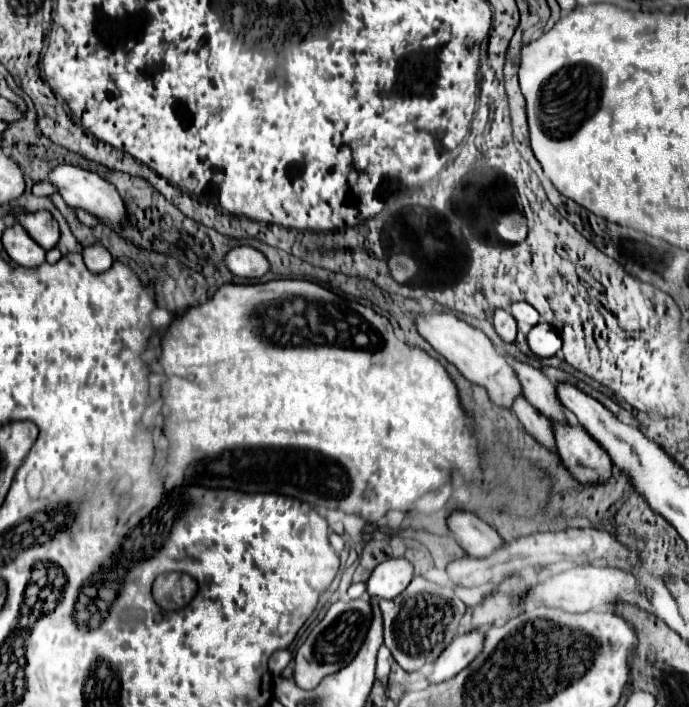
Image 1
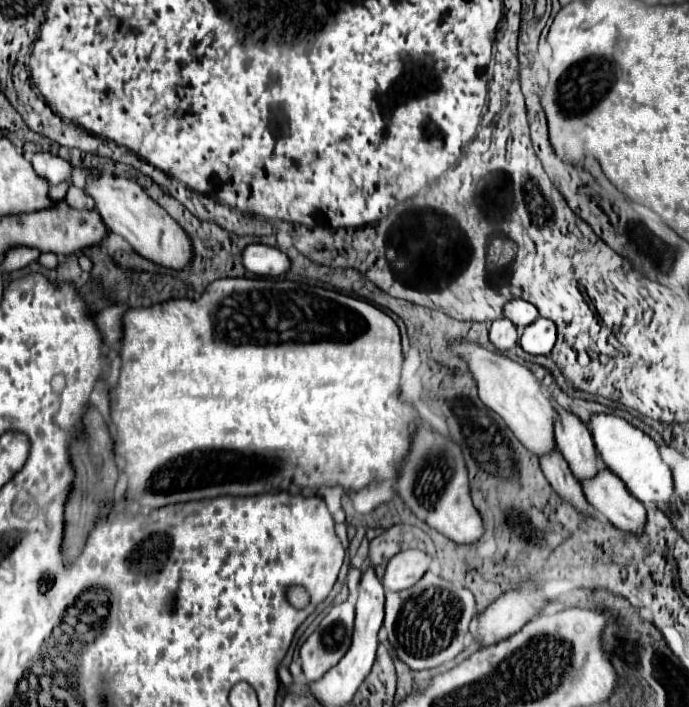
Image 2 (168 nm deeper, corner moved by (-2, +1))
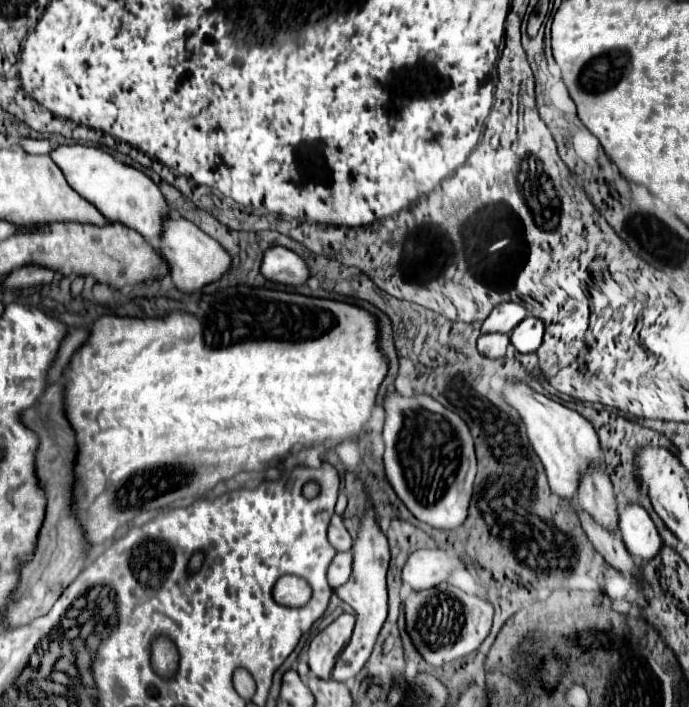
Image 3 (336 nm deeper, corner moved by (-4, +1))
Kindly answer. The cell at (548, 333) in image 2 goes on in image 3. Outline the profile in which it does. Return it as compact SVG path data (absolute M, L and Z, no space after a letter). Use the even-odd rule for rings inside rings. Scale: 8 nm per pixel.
M528 315L528 319L524 319L524 323L520 323L520 327L516 327L516 331L512 331L510 335L512 345L520 353L536 353L538 347L542 345L542 339L544 339L544 323L532 315Z

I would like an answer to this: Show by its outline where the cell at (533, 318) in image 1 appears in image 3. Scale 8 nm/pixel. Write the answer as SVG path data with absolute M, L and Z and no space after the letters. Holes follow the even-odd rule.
M504 301L494 307L490 317L482 325L482 333L512 333L518 323L528 317L528 309L514 301Z

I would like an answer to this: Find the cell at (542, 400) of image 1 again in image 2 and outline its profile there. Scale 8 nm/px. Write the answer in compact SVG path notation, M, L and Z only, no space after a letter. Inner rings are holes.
M558 411L558 421L554 427L556 445L562 457L568 461L568 467L574 475L582 479L592 479L598 473L598 453L592 441L592 435L586 431L586 425L568 411Z

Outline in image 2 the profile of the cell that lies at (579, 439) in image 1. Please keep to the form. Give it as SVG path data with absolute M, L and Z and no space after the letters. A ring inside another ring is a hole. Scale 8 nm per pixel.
M608 469L598 471L594 479L582 483L588 503L616 529L640 535L646 525L644 505L628 491L628 487Z

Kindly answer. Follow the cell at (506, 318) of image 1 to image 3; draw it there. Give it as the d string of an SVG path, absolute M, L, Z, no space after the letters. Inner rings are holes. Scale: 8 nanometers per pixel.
M486 333L478 339L478 351L482 355L488 355L490 359L504 357L508 345L510 345L510 335L504 333Z

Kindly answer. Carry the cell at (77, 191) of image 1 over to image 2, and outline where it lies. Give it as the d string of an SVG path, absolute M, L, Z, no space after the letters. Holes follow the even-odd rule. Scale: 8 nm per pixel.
M114 175L92 177L86 193L94 199L96 211L102 215L106 227L112 233L122 235L142 257L174 271L182 271L192 263L194 249L190 235L186 235L186 231L182 231L182 227L178 227L178 223L174 223L174 219L158 203L154 203L154 199L150 199L136 181Z

